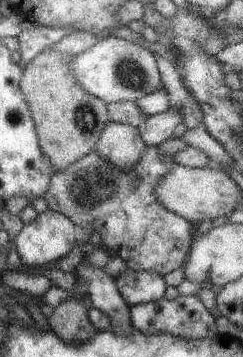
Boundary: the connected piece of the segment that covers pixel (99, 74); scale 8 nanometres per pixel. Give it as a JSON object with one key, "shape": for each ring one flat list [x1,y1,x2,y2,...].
{"shape":[[121,37,103,38,91,48,78,53,71,62,71,71,78,84,106,104,138,100,163,88,154,53,149,48]]}

